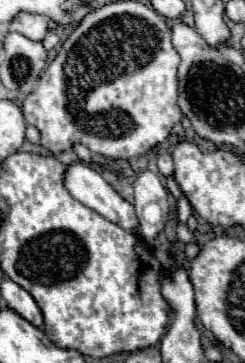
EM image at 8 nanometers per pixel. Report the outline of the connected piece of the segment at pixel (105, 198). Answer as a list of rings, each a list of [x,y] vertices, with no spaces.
[[[85,163],[69,165],[65,173],[65,187],[85,207],[97,211],[125,231],[137,233],[135,207],[125,201],[93,167]]]

